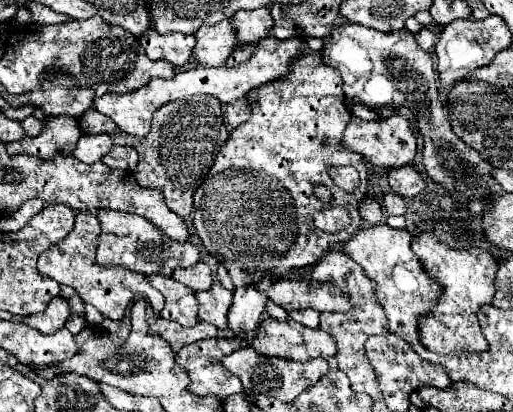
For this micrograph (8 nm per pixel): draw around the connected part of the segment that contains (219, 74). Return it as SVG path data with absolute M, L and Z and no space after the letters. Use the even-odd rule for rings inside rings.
M269 36L269 38L261 40L261 44L257 46L255 54L249 58L247 64L239 64L239 66L233 66L233 68L227 68L227 66L201 68L199 66L199 68L193 68L193 70L177 72L173 78L155 78L155 80L149 80L147 86L143 86L143 88L139 88L131 94L123 94L123 96L103 94L101 98L95 98L93 108L99 110L101 114L105 114L107 118L111 118L123 132L133 134L133 136L147 136L147 132L151 128L151 116L163 104L167 104L171 100L187 98L187 96L193 96L193 94L211 94L211 96L219 98L223 104L235 102L239 98L245 98L253 88L287 76L291 62L299 54L303 54L305 48L307 48L307 42L303 38L277 40L277 38Z

